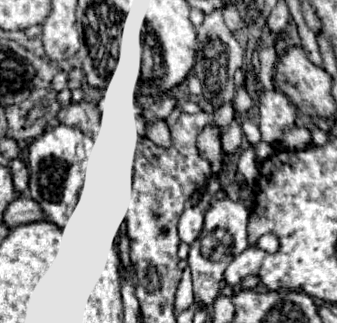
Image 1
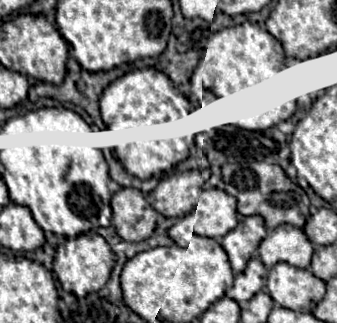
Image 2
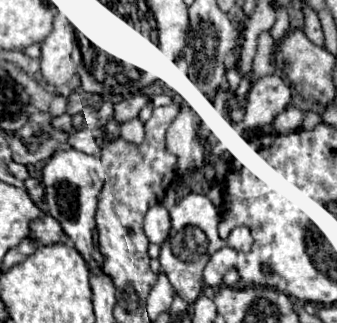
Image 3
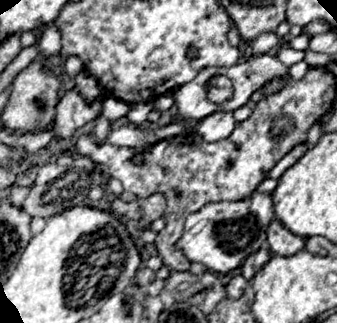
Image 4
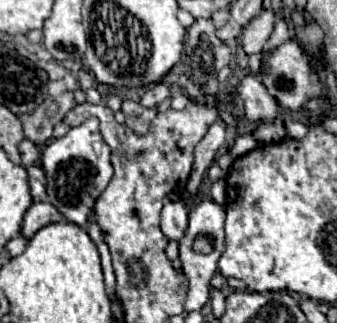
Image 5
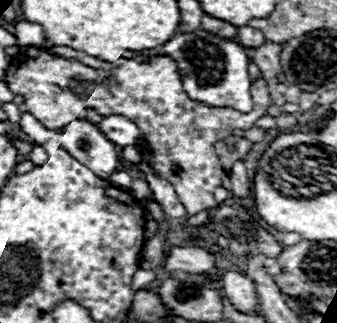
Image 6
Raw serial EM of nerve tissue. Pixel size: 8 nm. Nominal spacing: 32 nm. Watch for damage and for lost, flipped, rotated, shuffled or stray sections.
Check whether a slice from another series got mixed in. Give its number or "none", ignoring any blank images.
2

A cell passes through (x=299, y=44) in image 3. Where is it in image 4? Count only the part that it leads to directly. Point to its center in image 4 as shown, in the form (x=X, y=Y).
(x=34, y=94)

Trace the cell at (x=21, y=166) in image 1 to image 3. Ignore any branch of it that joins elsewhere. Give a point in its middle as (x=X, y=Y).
(x=35, y=187)

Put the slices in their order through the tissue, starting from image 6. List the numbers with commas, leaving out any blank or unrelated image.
6, 5, 4, 1, 3

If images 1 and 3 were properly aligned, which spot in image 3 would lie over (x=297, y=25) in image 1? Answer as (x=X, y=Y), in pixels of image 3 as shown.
(x=300, y=4)

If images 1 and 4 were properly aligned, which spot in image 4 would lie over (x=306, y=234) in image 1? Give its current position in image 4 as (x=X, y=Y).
(x=165, y=28)

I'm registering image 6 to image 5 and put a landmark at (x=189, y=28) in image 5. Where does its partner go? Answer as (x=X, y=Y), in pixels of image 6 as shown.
(x=279, y=237)

